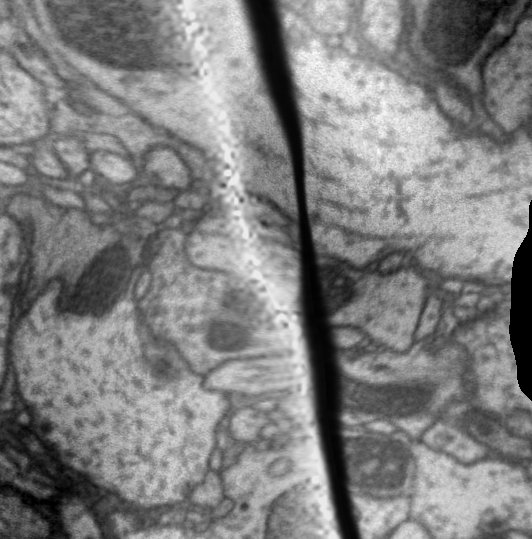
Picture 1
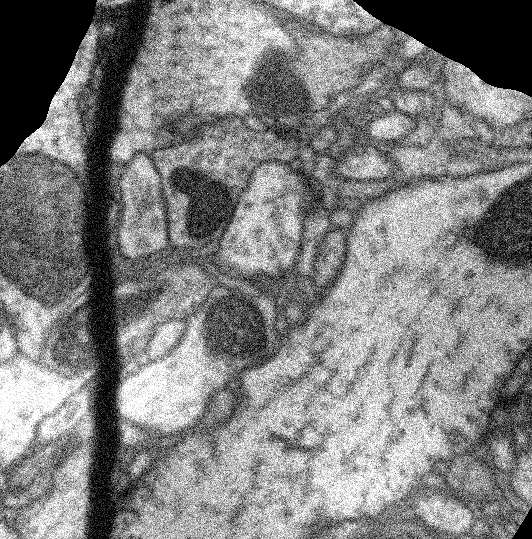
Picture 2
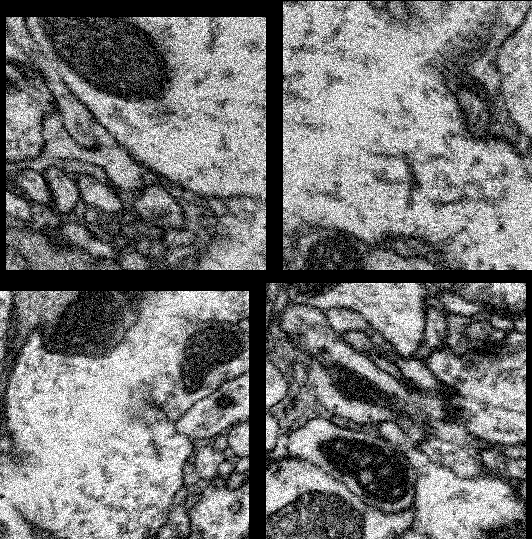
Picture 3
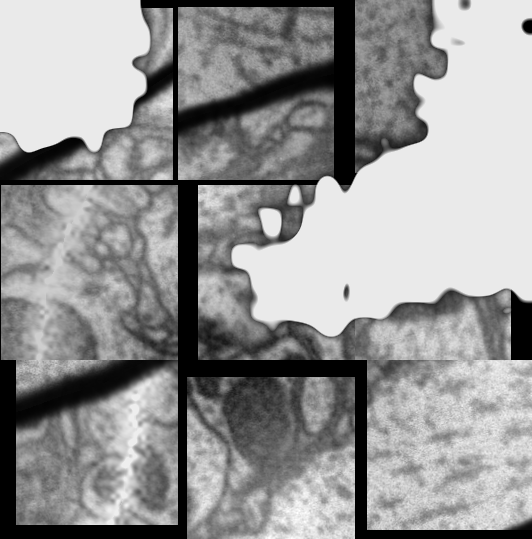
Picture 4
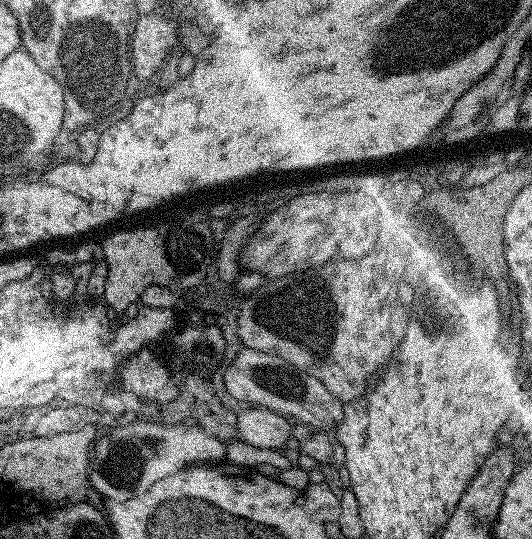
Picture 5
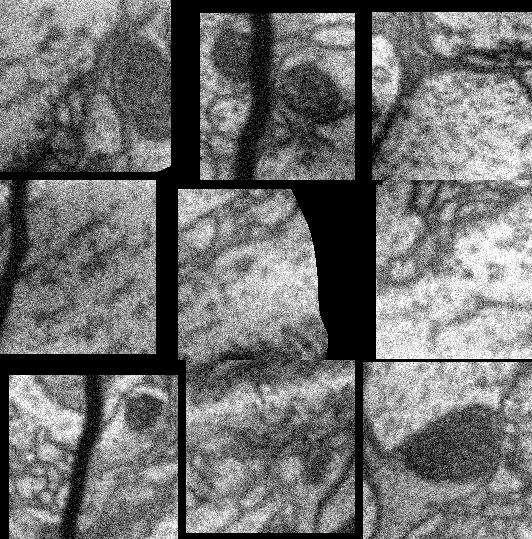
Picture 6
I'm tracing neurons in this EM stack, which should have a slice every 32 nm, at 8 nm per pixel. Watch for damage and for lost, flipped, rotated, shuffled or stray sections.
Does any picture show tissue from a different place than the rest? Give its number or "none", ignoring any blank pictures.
none

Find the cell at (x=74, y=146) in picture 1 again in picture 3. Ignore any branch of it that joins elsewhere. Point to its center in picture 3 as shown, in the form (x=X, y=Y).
(x=64, y=196)

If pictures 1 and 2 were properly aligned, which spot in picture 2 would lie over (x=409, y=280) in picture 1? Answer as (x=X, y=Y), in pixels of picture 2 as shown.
(x=181, y=418)

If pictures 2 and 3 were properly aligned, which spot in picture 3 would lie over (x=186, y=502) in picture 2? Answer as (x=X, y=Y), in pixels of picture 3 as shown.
(x=500, y=244)

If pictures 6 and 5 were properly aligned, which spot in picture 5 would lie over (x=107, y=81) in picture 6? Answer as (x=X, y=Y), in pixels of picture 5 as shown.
(x=133, y=86)

